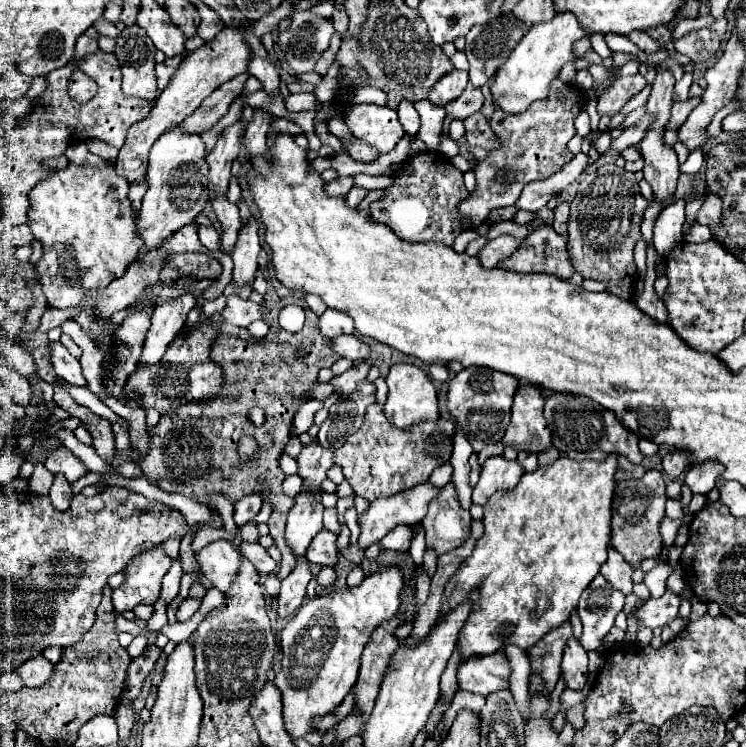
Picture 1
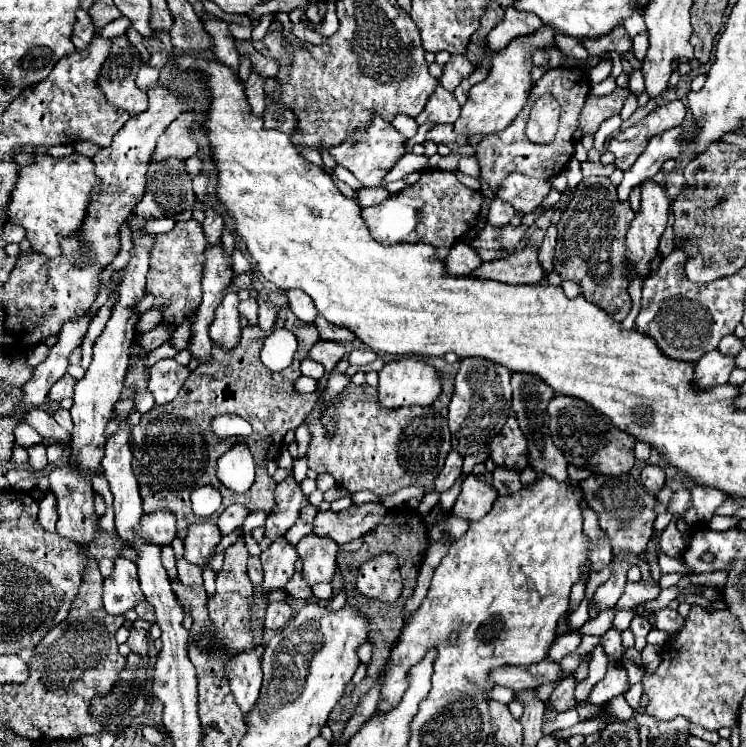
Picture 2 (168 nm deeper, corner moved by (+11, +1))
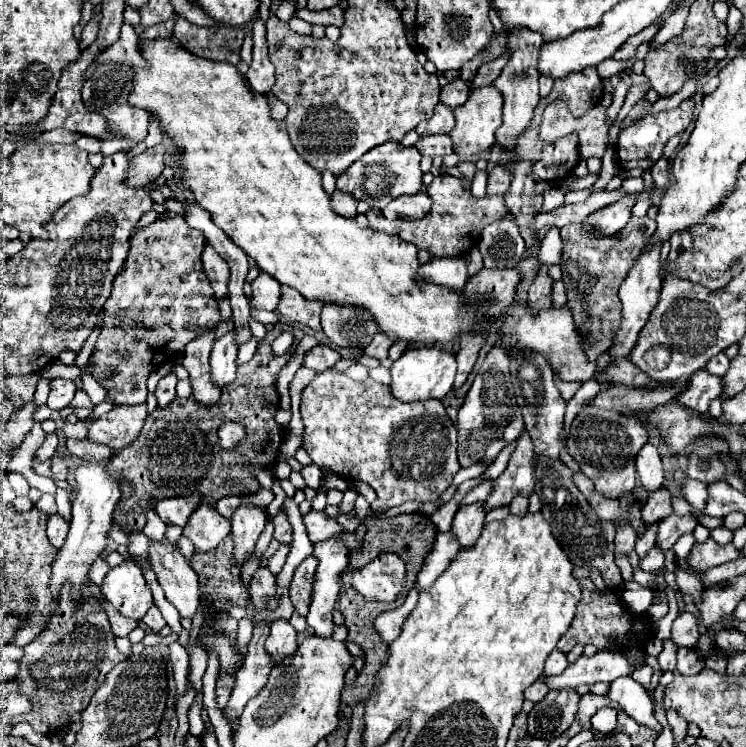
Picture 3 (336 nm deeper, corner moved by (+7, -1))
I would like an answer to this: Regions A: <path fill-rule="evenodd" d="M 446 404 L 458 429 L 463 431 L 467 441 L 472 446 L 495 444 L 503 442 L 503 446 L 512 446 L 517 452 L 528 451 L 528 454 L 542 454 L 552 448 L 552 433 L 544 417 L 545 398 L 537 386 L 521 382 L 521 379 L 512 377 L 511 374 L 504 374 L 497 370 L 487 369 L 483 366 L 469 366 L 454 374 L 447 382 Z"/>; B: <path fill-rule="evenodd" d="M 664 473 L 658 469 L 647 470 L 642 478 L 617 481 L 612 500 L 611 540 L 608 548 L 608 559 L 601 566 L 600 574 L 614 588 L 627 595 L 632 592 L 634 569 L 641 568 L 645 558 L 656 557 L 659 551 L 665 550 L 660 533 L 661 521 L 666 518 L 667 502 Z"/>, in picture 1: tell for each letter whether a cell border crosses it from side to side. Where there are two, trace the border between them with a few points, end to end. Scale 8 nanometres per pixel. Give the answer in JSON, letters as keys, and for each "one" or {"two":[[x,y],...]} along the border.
{"A":{"two":[[522,383],[511,399],[510,419],[501,440]]},"B":{"two":[[610,547],[612,546],[633,569]]}}

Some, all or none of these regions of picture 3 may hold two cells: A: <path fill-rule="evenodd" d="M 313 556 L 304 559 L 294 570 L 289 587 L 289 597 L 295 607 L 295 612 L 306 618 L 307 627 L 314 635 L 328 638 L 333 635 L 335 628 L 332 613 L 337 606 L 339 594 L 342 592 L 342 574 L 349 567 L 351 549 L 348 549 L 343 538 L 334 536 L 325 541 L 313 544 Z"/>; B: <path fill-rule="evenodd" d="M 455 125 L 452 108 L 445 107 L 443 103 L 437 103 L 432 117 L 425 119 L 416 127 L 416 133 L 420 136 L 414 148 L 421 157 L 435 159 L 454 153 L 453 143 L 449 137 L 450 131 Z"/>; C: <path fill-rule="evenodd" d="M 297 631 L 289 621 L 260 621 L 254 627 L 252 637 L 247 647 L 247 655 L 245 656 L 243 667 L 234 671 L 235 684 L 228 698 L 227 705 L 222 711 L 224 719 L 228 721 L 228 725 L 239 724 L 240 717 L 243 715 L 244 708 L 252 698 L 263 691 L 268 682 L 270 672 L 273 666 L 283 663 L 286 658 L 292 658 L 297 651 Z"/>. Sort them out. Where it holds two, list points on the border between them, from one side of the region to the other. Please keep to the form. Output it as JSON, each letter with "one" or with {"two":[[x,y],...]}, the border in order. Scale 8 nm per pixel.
{"A":{"two":[[313,556],[318,561],[306,617]]},"B":{"two":[[448,134],[434,134],[420,136]]},"C":{"two":[[271,622],[268,635],[263,642],[263,647],[273,665]]}}

